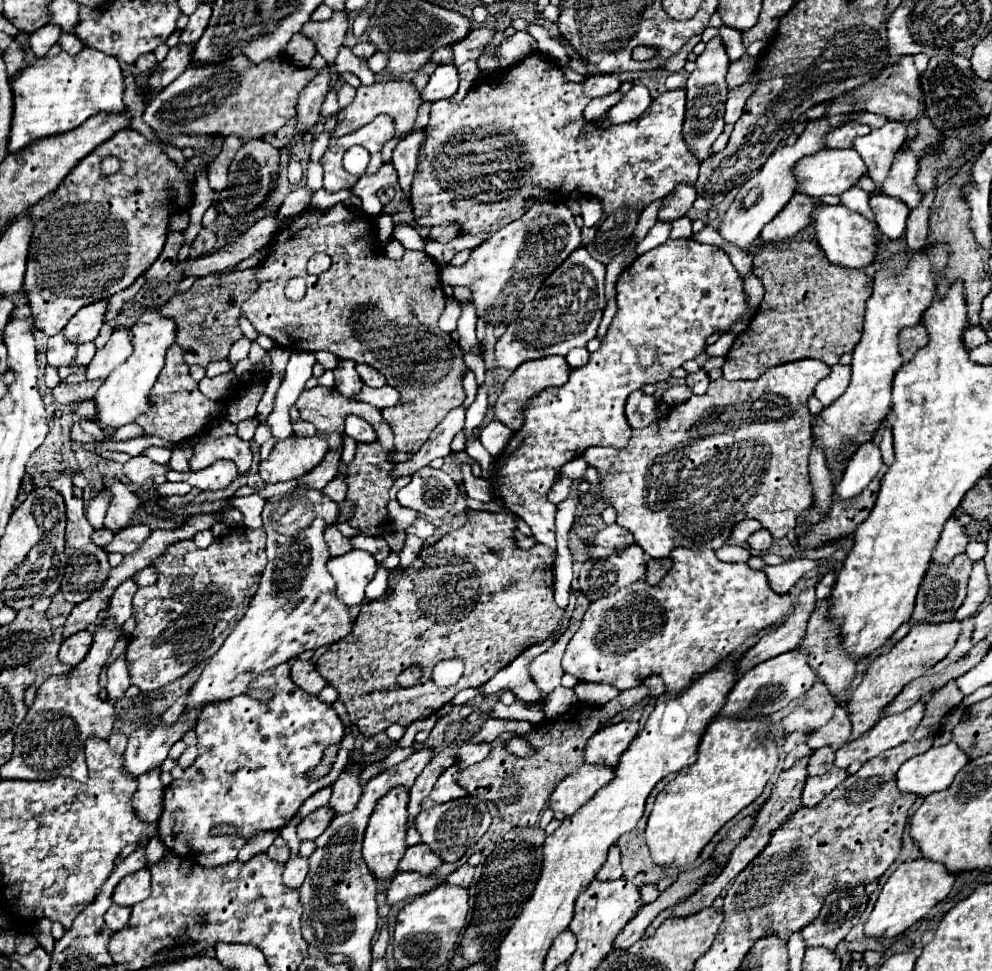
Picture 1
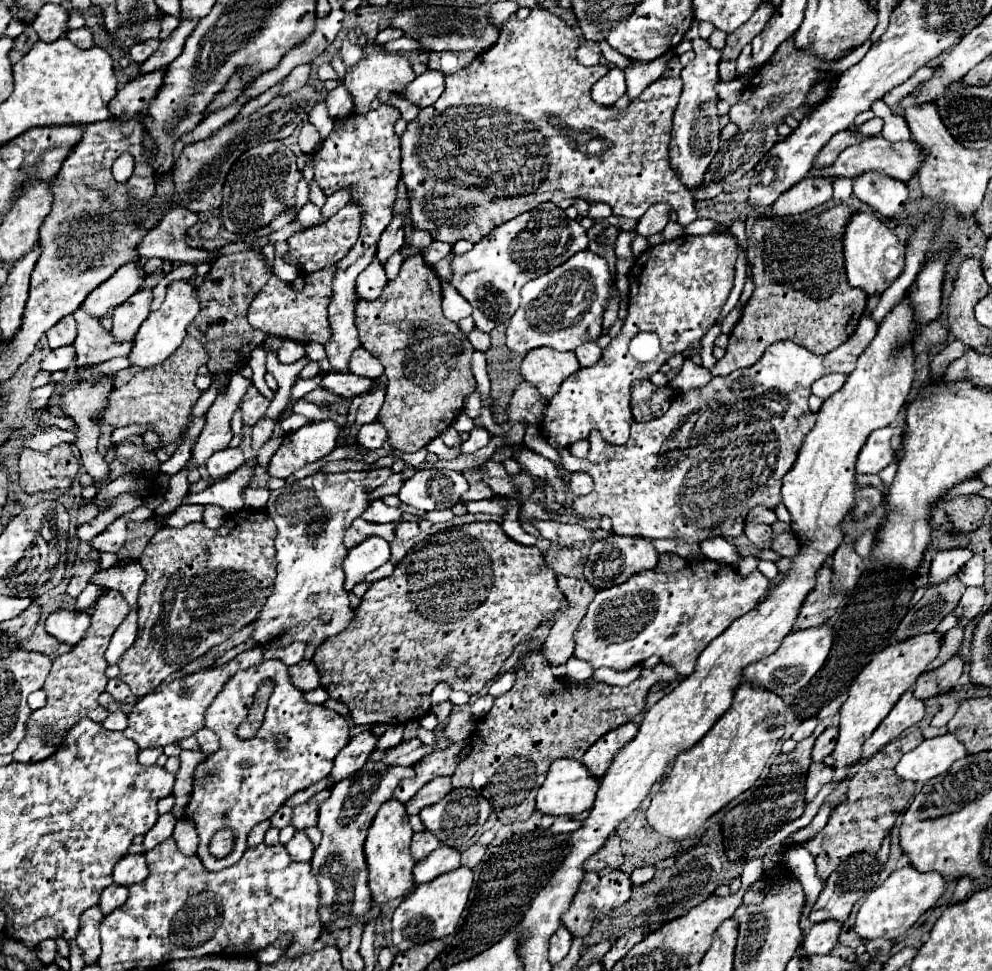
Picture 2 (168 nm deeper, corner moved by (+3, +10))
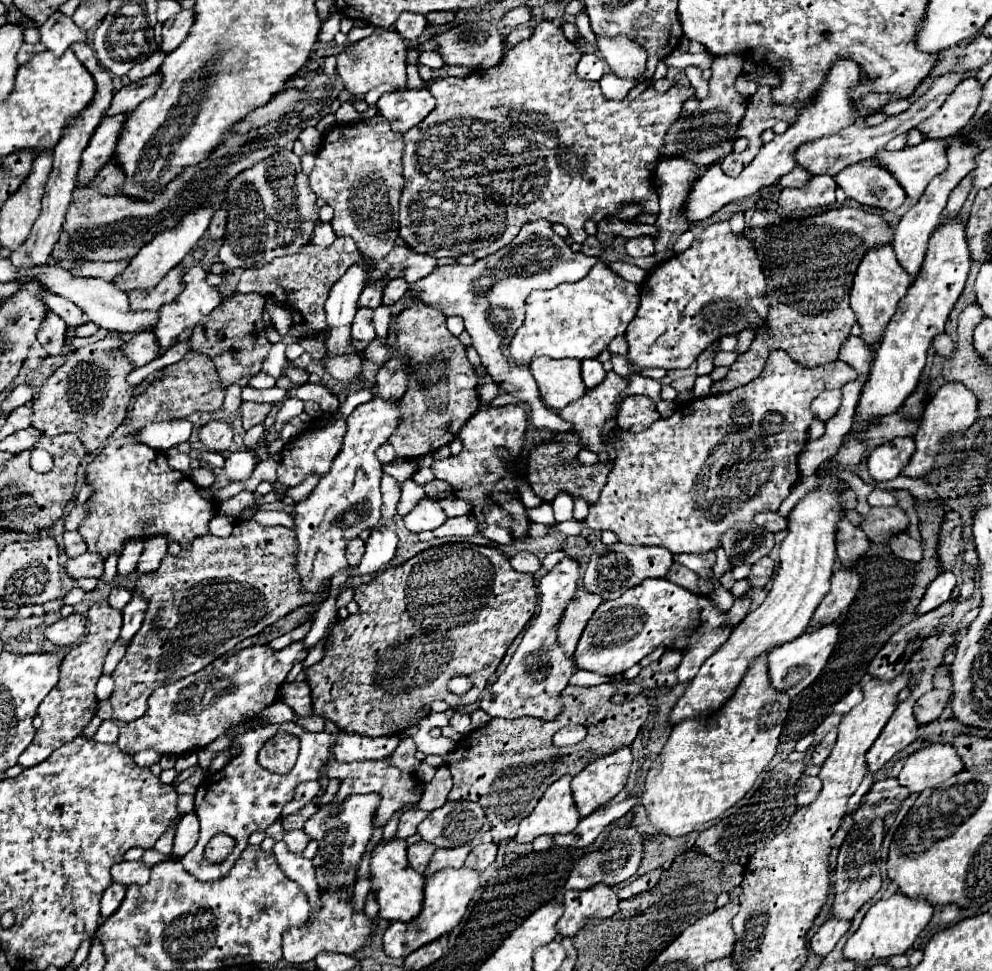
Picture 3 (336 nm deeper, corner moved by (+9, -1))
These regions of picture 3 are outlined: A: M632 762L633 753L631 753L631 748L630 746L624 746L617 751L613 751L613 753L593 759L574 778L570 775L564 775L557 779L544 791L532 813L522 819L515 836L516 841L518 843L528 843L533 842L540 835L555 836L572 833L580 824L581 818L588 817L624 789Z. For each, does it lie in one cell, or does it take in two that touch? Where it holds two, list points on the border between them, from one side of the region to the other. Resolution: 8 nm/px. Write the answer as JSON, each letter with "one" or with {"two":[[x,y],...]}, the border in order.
{"A":{"two":[[573,778],[570,782],[570,788],[580,818]]}}

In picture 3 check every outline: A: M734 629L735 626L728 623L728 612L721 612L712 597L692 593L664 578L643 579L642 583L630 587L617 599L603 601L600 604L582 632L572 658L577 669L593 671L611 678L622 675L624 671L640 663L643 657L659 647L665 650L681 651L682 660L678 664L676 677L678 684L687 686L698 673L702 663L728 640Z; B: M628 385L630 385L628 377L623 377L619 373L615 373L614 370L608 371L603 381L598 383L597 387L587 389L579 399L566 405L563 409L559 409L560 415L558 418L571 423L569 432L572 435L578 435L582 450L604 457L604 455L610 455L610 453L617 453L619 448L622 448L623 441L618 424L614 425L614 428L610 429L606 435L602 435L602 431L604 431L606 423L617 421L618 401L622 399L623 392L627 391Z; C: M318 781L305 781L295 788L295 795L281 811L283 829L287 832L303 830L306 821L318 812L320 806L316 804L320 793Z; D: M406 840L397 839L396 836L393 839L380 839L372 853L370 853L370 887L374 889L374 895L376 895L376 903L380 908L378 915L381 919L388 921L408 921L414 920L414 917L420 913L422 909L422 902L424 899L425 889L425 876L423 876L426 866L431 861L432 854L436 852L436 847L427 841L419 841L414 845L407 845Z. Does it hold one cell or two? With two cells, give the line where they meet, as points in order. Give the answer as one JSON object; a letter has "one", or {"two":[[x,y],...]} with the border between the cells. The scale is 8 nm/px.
{"A":"one","B":"one","C":{"two":[[315,802],[308,802],[297,811],[281,818]]},"D":{"two":[[407,845],[406,858],[409,865],[422,874]]}}

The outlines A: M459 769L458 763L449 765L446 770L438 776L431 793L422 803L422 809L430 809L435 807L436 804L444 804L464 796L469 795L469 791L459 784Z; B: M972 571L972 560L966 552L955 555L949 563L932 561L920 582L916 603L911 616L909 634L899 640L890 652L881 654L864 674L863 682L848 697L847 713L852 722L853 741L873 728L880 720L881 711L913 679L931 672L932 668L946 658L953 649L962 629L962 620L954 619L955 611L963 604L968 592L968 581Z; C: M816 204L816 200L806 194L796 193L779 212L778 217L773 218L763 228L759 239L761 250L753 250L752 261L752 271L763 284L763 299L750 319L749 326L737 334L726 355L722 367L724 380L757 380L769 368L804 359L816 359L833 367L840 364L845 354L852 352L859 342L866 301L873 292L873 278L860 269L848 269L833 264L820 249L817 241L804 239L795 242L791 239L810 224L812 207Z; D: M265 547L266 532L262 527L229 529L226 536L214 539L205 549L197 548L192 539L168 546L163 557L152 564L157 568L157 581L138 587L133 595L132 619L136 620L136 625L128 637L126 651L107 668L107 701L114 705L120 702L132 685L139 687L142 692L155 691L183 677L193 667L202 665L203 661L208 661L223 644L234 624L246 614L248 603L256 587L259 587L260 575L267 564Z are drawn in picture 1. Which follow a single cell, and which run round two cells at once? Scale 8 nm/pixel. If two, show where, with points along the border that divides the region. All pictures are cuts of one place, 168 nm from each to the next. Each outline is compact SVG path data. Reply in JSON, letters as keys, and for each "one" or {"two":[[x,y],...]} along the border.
{"A":"one","B":{"two":[[953,619],[938,622],[916,621],[911,623]]},"C":{"two":[[790,239],[775,242],[761,244]]},"D":{"two":[[123,654],[127,670],[131,685]]}}

